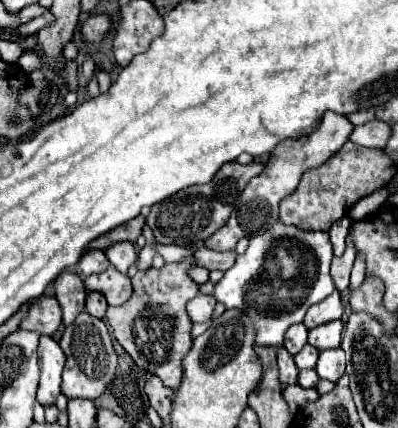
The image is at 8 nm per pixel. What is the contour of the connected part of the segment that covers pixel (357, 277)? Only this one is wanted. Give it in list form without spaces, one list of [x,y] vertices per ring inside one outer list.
[[[360,253],[356,255],[354,267],[352,267],[352,279],[350,279],[350,289],[356,289],[364,281],[364,257]]]

